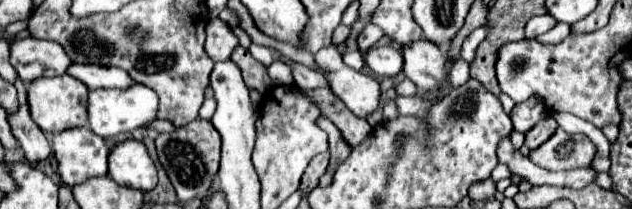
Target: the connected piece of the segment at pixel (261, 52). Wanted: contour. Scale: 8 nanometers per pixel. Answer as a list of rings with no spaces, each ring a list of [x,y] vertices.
[[[251,44],[251,46],[249,46],[249,54],[251,54],[255,60],[259,60],[261,64],[265,64],[266,67],[268,67],[271,62],[275,62],[275,60],[281,60],[281,52],[279,52],[279,50],[271,50],[271,48],[259,46],[259,44]]]

